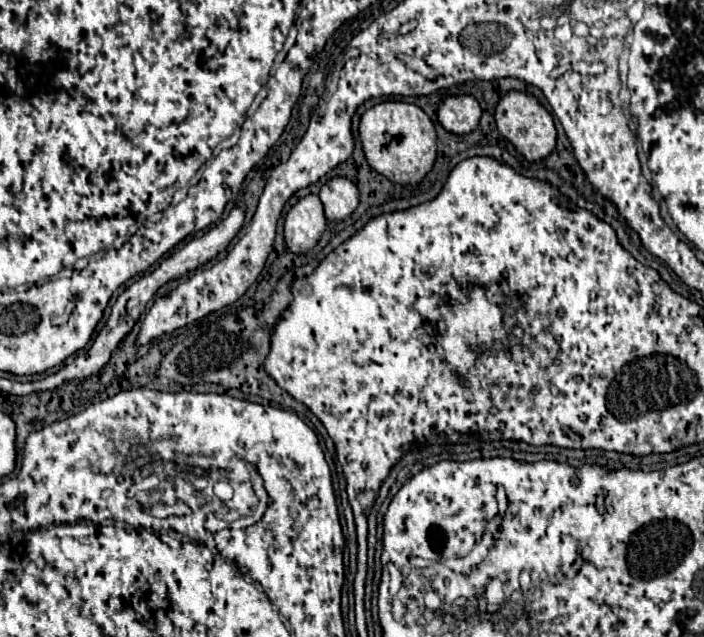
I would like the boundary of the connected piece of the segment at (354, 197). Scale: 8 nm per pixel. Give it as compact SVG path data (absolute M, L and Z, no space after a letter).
M334 178L320 190L324 214L332 222L346 220L358 208L358 188L348 178Z

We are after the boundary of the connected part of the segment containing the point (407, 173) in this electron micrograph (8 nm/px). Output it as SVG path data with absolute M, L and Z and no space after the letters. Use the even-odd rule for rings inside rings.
M382 102L366 110L360 120L360 138L368 164L396 184L418 184L434 166L438 150L436 130L432 120L416 104Z

